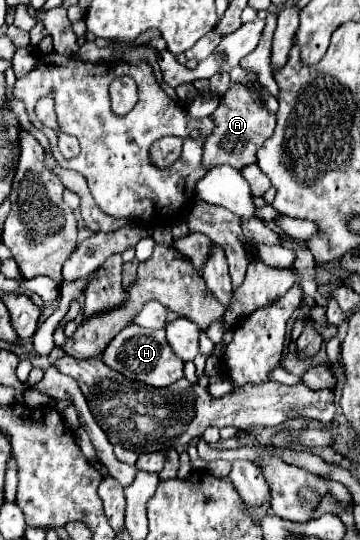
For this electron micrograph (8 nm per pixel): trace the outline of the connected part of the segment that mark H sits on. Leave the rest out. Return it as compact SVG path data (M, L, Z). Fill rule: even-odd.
M130 324L126 330L122 330L104 350L102 360L116 372L124 374L130 380L138 380L142 384L150 384L156 388L164 388L170 386L174 382L178 382L184 374L184 362L180 358L176 358L176 354L170 350L168 342L166 342L166 332L164 330L146 330L140 328L136 324Z

